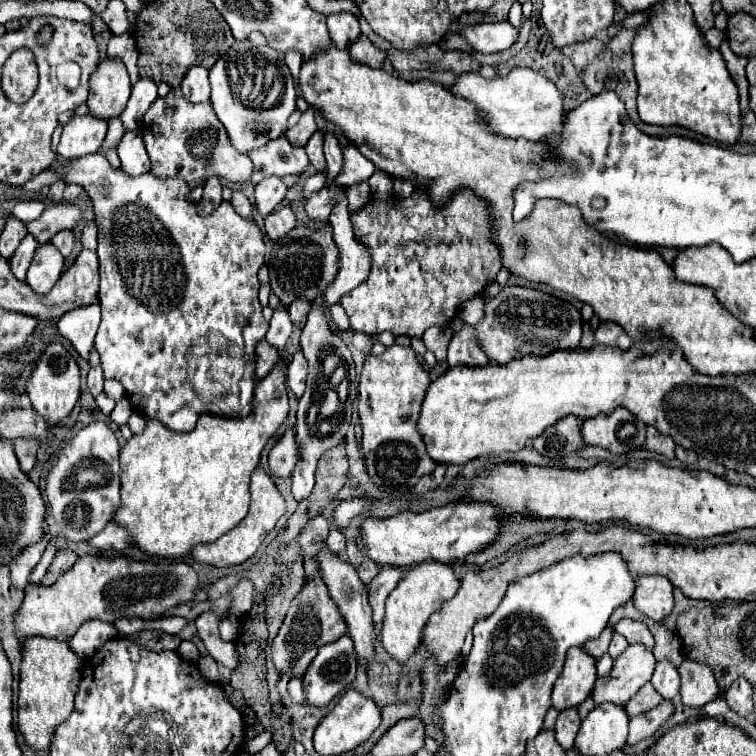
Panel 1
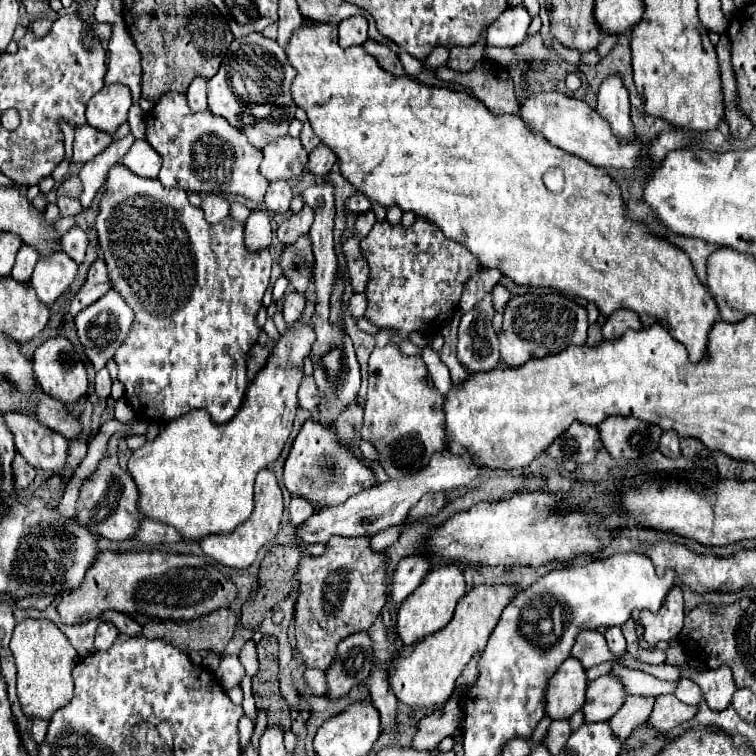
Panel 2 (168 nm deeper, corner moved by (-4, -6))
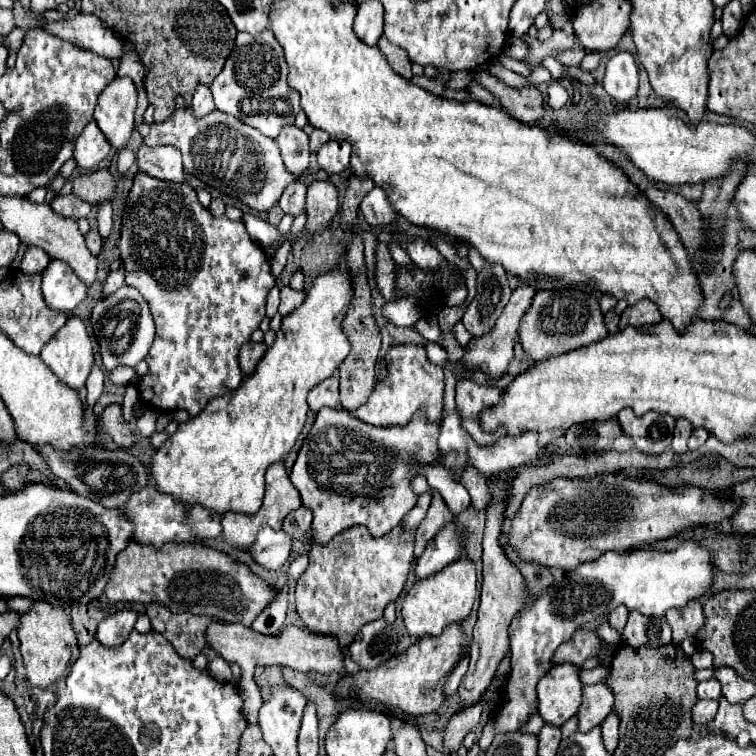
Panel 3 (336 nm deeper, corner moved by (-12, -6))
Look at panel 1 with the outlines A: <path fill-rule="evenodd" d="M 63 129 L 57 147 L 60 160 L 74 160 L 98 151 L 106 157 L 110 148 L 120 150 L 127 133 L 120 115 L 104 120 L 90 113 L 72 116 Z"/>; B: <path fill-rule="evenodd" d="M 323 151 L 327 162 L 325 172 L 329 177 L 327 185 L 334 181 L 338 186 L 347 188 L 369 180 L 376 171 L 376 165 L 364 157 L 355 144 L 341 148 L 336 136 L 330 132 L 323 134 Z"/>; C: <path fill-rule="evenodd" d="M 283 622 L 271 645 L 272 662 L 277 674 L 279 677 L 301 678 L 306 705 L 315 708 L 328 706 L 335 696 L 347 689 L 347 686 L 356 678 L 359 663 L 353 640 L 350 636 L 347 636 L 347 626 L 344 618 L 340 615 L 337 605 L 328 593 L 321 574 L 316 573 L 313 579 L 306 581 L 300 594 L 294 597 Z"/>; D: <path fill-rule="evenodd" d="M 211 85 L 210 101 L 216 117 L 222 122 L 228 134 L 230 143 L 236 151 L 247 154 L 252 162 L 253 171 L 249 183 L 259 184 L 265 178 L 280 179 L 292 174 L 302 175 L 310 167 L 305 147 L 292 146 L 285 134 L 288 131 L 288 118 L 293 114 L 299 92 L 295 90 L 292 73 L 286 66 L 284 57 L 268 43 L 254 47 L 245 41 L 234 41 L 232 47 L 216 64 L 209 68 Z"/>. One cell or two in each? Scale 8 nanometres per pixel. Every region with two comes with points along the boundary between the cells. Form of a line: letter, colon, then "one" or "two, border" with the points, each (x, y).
A: two, border (107, 120), (104, 139), (100, 147), (101, 150)
B: two, border (341, 148), (342, 166), (334, 180)
C: two, border (346, 635), (341, 635), (334, 641), (326, 643), (307, 666), (301, 679)
D: two, border (284, 136), (271, 139), (259, 147), (250, 149), (246, 153)

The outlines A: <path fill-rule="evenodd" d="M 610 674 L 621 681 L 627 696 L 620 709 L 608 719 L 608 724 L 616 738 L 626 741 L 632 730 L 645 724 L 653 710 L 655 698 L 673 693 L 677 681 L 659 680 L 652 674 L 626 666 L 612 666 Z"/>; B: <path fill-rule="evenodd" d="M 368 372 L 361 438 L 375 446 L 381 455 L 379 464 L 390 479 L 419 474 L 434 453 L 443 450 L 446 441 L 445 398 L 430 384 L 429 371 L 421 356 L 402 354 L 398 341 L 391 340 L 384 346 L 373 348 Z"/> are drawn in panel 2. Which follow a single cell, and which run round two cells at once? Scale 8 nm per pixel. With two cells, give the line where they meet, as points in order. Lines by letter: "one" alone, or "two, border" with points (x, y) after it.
A: two, border (627, 695), (651, 696), (654, 699)
B: one

